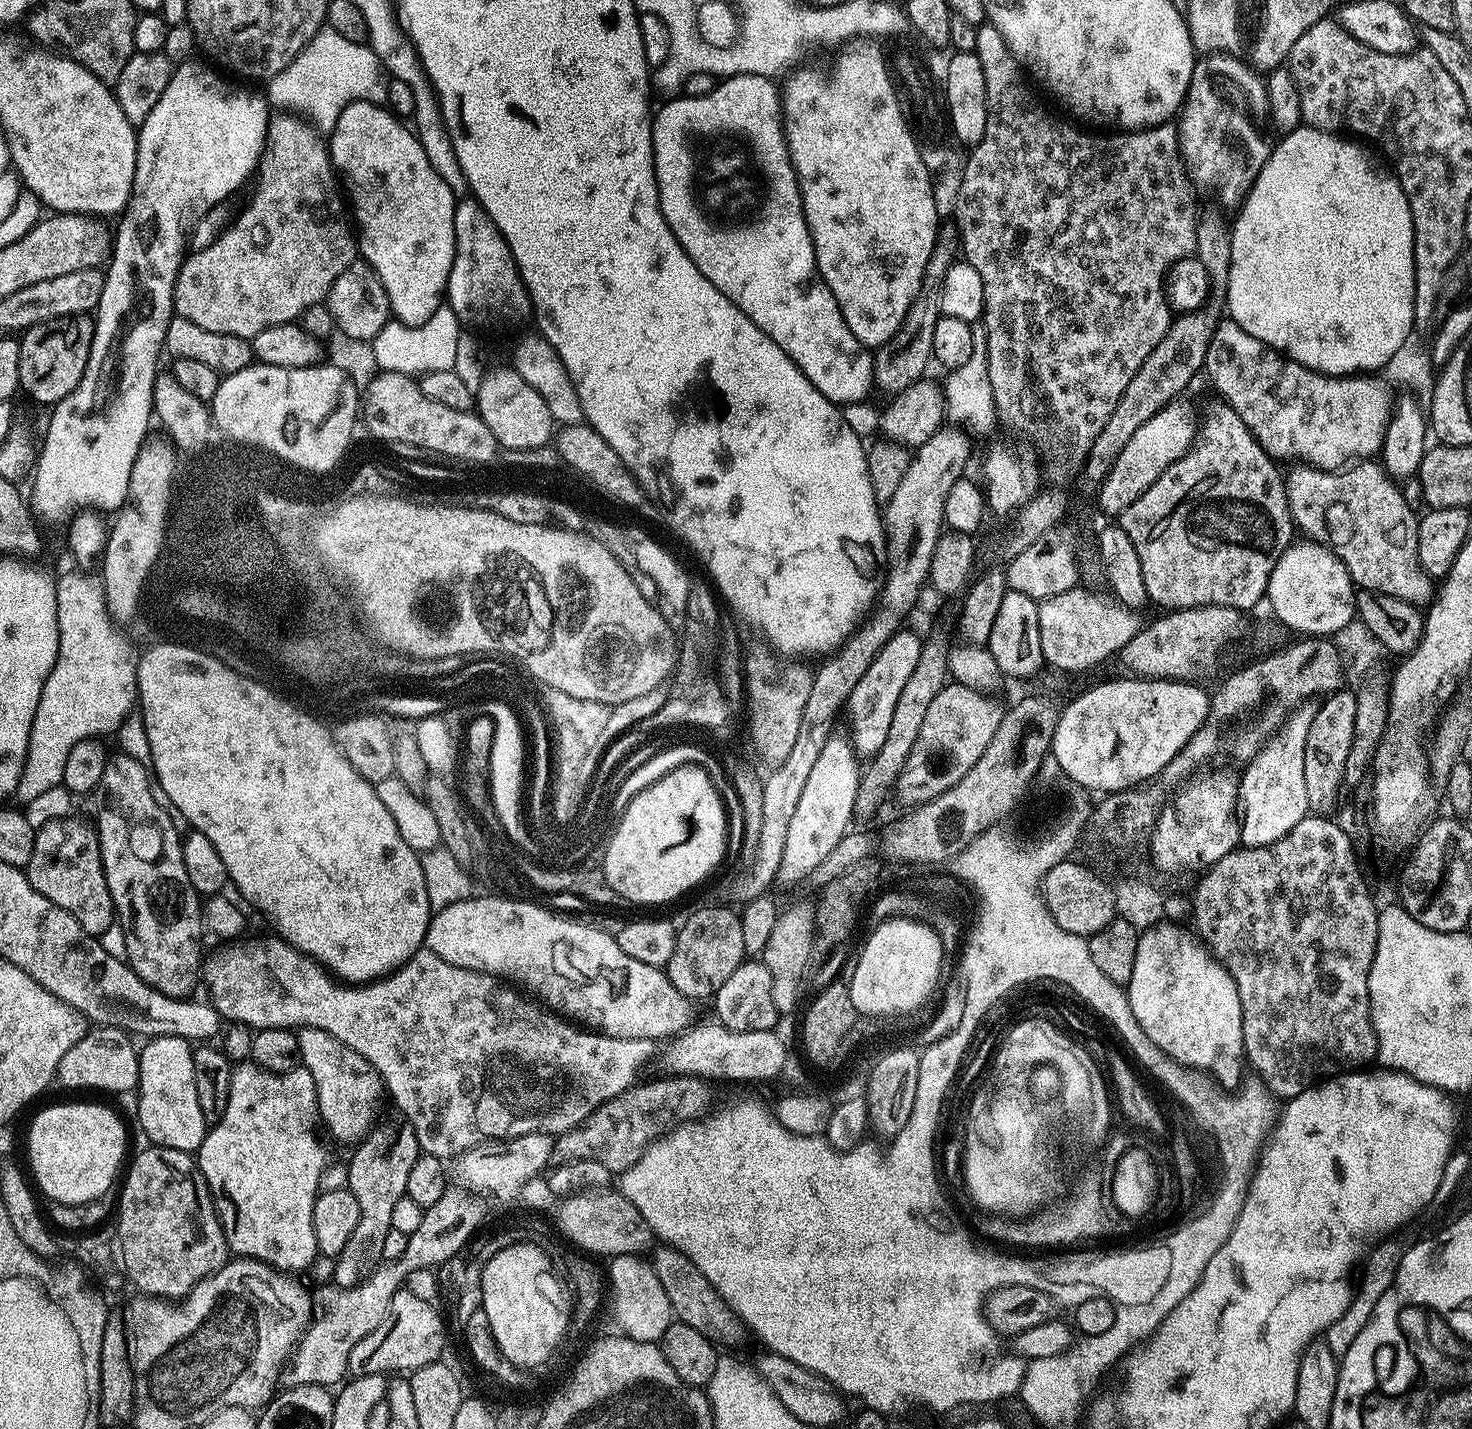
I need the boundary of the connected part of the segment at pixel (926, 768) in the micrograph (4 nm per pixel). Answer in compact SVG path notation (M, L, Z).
M948 682L934 697L934 702L927 707L926 718L919 727L918 736L911 747L909 757L901 768L900 777L897 778L894 796L901 800L905 806L917 806L928 803L938 798L944 791L949 791L954 785L969 773L998 730L1001 720L1001 709L996 709L996 704L989 695L974 690L965 684Z

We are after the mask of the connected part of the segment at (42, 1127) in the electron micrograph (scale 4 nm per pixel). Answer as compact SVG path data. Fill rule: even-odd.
M52 1104L42 1109L28 1128L31 1179L41 1193L44 1191L49 1196L49 1201L85 1204L113 1191L112 1183L116 1175L118 1180L125 1163L124 1147L127 1144L124 1124L110 1109L100 1104Z

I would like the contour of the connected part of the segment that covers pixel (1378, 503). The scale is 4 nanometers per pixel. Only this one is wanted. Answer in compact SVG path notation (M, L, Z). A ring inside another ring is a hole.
M1356 462L1343 470L1317 470L1307 466L1296 466L1292 473L1287 473L1286 487L1288 489L1288 510L1292 513L1292 518L1297 529L1300 528L1311 539L1317 542L1326 542L1328 547L1335 552L1337 558L1348 567L1348 572L1352 576L1353 585L1364 587L1363 591L1368 594L1379 594L1381 596L1393 596L1407 604L1417 606L1428 606L1434 600L1434 580L1428 575L1428 571L1420 564L1418 558L1418 516L1406 502L1403 491L1389 478L1383 467L1376 462Z

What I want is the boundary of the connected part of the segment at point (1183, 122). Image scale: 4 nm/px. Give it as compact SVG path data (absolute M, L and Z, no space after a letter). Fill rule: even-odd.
M1230 54L1201 55L1192 71L1184 107L1178 113L1180 159L1191 187L1217 196L1232 209L1243 204L1252 183L1268 161L1270 144L1264 141L1252 121L1252 112L1259 108L1261 111L1266 104L1266 88L1258 79L1255 71ZM1220 76L1248 103L1241 106L1240 112L1231 112L1220 101Z

